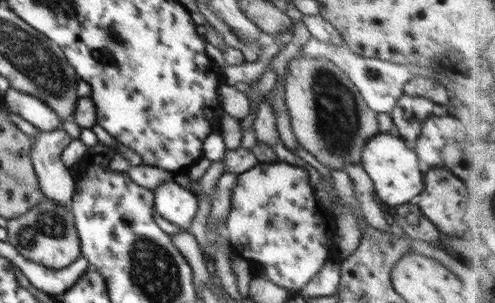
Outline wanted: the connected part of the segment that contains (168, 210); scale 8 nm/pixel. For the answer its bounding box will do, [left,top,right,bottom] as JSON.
[155,179,197,233]

